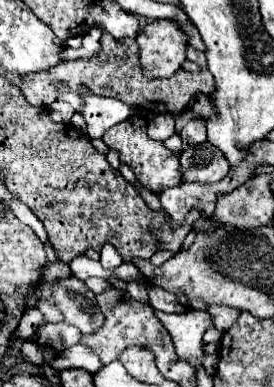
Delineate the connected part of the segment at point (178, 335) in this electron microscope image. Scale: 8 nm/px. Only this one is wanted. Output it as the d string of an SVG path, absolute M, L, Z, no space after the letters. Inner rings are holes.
M156 310L158 320L172 334L176 352L182 360L194 360L200 364L202 360L202 334L208 326L212 326L212 318L202 310L188 310L184 314L166 314Z

